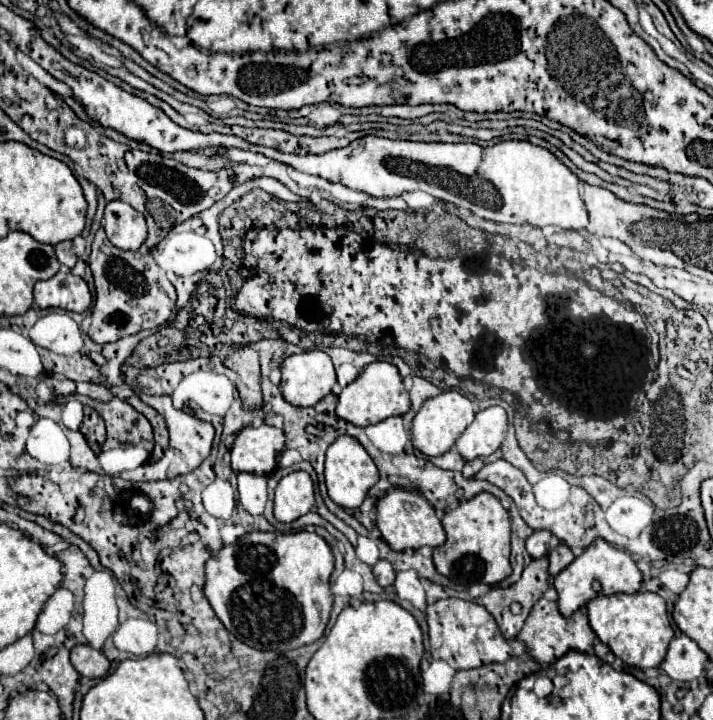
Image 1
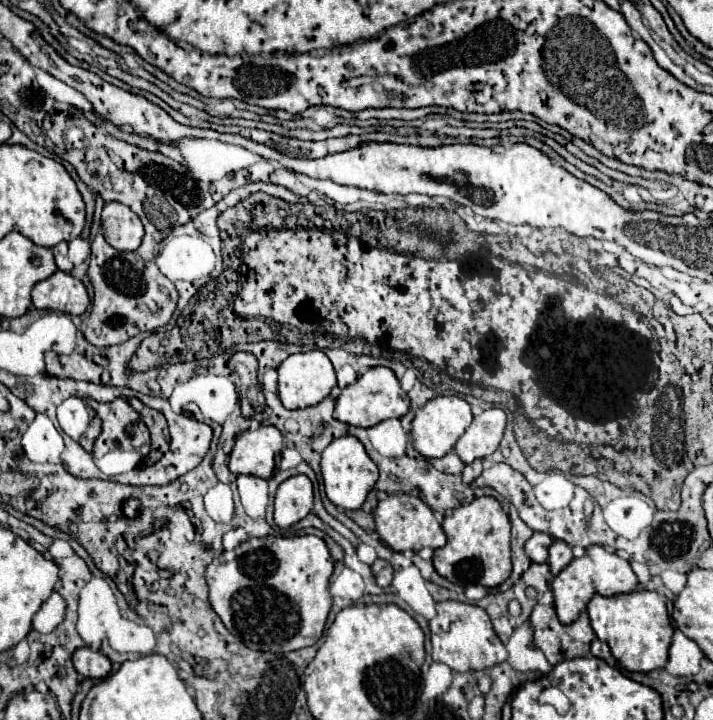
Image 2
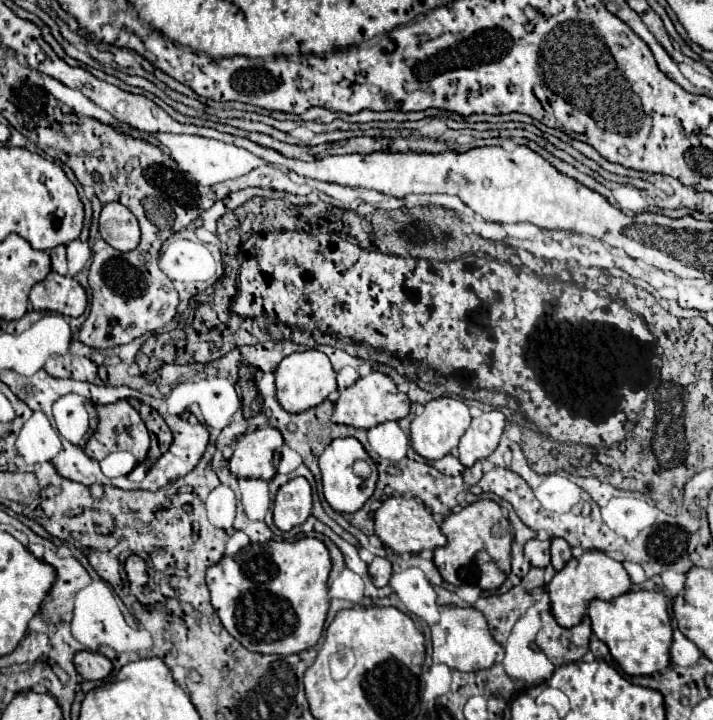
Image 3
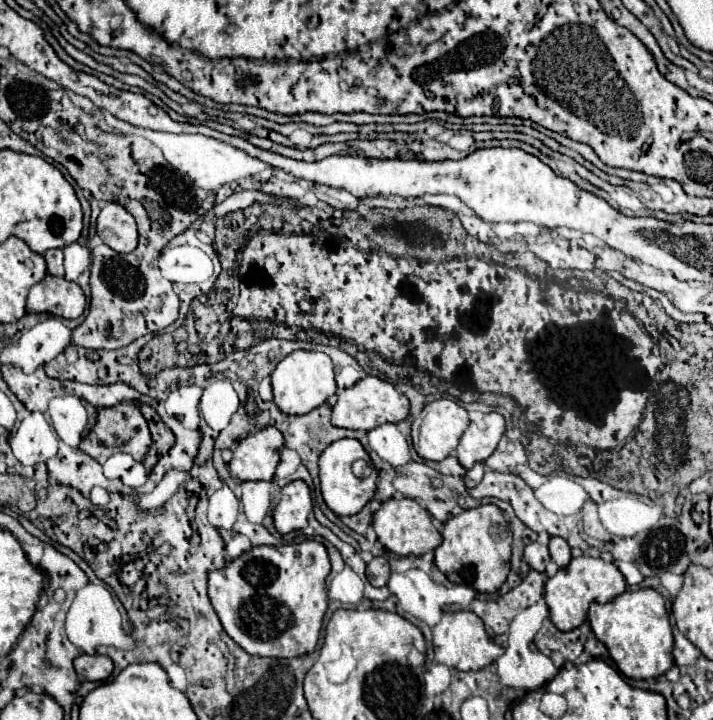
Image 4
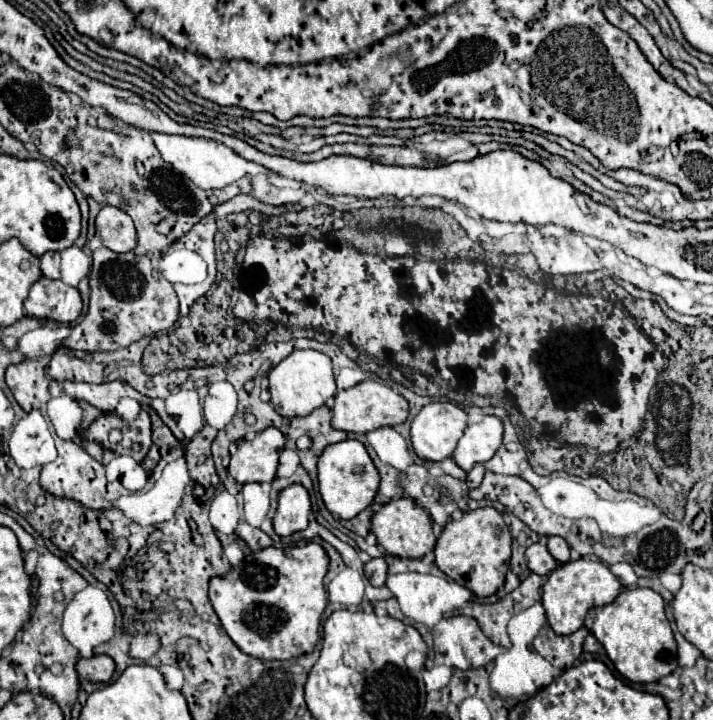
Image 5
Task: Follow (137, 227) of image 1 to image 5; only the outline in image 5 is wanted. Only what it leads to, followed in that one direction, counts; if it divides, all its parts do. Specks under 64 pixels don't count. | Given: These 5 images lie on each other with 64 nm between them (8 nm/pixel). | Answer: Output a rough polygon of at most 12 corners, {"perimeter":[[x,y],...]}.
{"perimeter":[[102,206],[96,236],[118,254],[136,248],[134,222],[116,206]]}

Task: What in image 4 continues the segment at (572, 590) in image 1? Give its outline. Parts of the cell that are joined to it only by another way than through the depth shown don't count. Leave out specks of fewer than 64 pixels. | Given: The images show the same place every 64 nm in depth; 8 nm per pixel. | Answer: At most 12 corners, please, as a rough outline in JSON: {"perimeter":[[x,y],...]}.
{"perimeter":[[600,556],[572,558],[546,582],[550,620],[564,632],[590,602],[626,592]]}

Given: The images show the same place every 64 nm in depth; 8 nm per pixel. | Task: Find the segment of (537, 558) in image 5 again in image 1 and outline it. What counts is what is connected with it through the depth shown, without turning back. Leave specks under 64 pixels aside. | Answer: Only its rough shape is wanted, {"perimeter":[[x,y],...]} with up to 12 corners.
{"perimeter":[[536,530],[526,540],[532,558],[546,556],[552,534]]}

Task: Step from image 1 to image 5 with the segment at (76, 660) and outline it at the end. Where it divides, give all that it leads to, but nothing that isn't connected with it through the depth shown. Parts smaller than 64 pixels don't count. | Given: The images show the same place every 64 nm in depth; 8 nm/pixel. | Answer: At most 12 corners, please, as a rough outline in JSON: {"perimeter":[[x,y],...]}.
{"perimeter":[[110,656],[80,658],[78,676],[108,682],[114,674]]}

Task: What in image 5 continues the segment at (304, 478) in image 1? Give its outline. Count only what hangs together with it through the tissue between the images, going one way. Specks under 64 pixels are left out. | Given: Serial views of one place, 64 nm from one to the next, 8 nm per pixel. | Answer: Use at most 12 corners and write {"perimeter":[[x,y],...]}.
{"perimeter":[[292,484],[280,492],[278,536],[308,528],[308,490]]}

